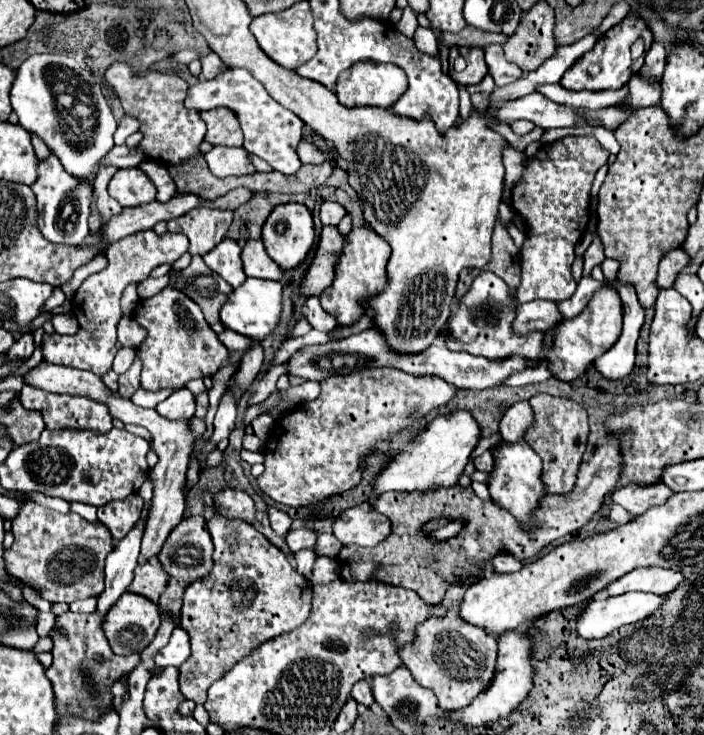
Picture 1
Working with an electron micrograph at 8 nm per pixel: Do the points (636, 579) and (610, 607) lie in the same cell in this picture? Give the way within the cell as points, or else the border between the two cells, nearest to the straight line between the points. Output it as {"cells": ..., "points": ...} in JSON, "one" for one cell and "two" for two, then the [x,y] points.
{"cells":"two","points":[[603,595],[613,597],[634,591],[650,592],[656,595],[668,595]]}

